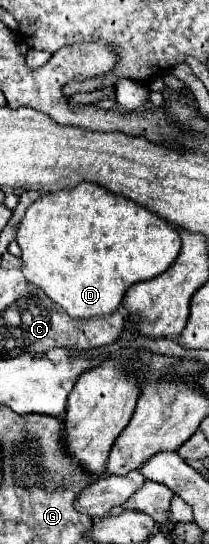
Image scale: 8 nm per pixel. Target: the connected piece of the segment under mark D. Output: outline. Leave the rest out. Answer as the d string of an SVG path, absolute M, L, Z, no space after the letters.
M80 183L70 191L64 189L42 195L26 209L16 241L22 249L22 271L26 281L40 287L72 319L92 319L114 313L122 305L128 287L164 273L180 251L178 231L166 219L94 183Z

